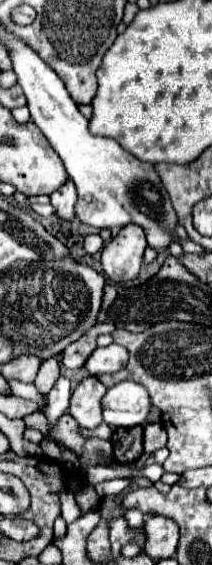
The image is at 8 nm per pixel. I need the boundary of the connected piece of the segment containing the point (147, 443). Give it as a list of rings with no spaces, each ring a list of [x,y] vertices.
[[[147,424],[143,430],[143,446],[147,454],[153,454],[157,448],[163,448],[167,442],[167,432],[161,424]]]

